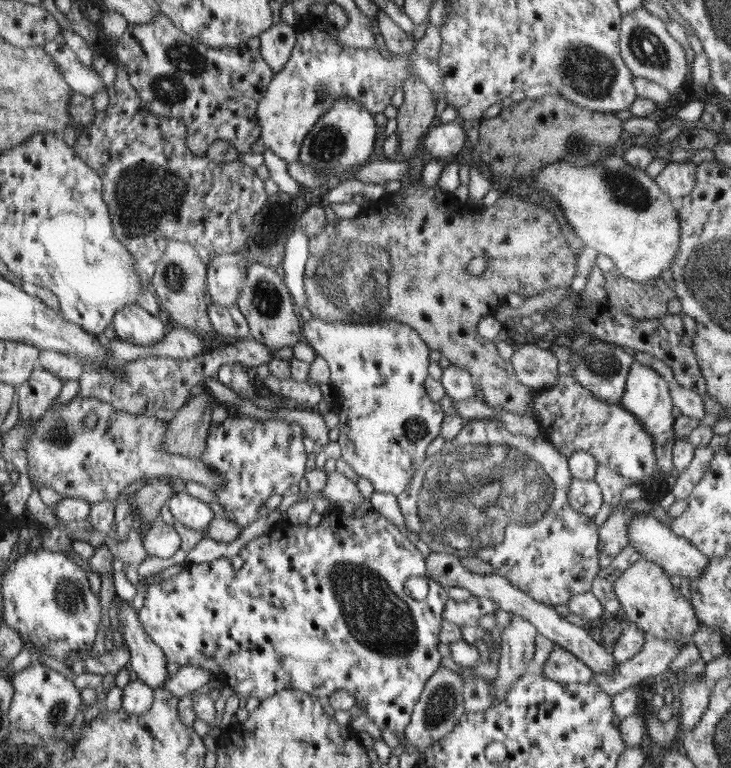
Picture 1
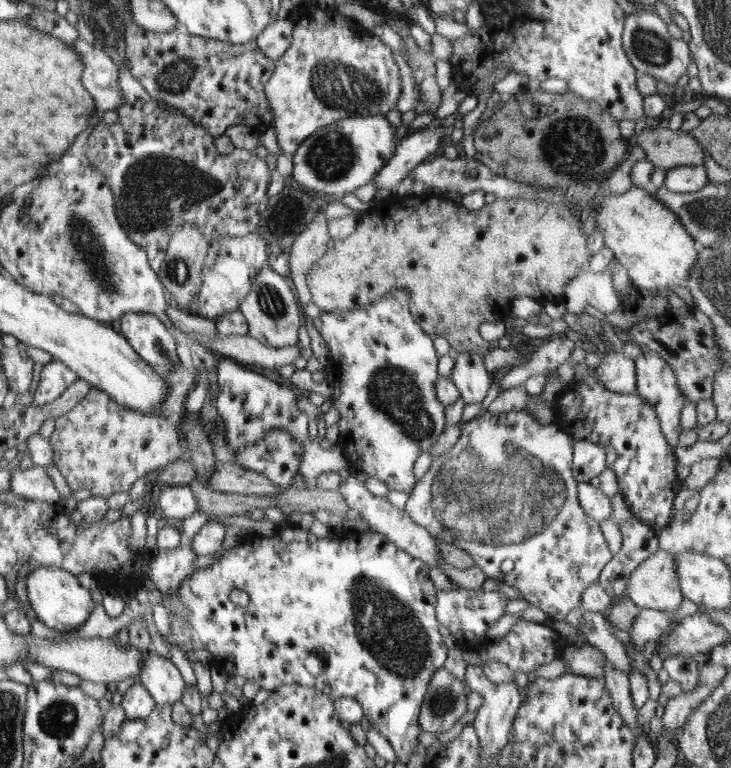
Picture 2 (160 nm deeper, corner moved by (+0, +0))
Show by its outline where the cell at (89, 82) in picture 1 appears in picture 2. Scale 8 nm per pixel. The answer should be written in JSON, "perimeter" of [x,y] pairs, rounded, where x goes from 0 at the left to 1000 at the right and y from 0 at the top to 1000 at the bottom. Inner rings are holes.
{"perimeter":[[[104,52],[96,57],[114,82],[112,109],[127,125],[135,148],[157,143],[168,135],[168,120],[161,109],[163,87],[135,60]]]}

